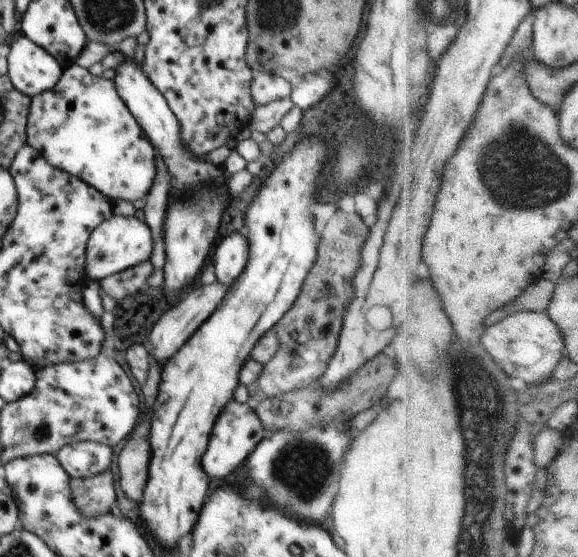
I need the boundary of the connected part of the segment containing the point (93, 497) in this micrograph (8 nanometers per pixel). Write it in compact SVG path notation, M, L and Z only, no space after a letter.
M109 469L91 478L71 480L71 492L79 512L87 518L115 511L117 492Z

